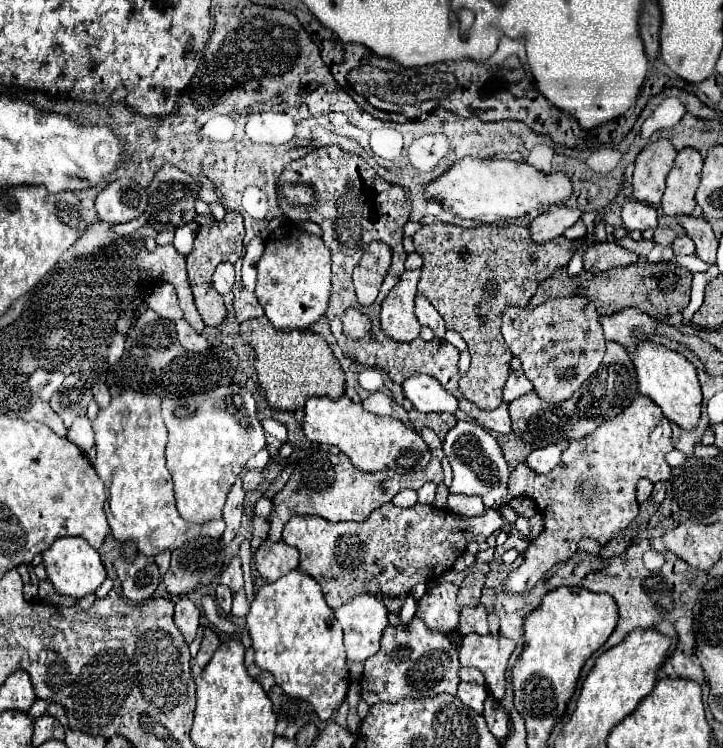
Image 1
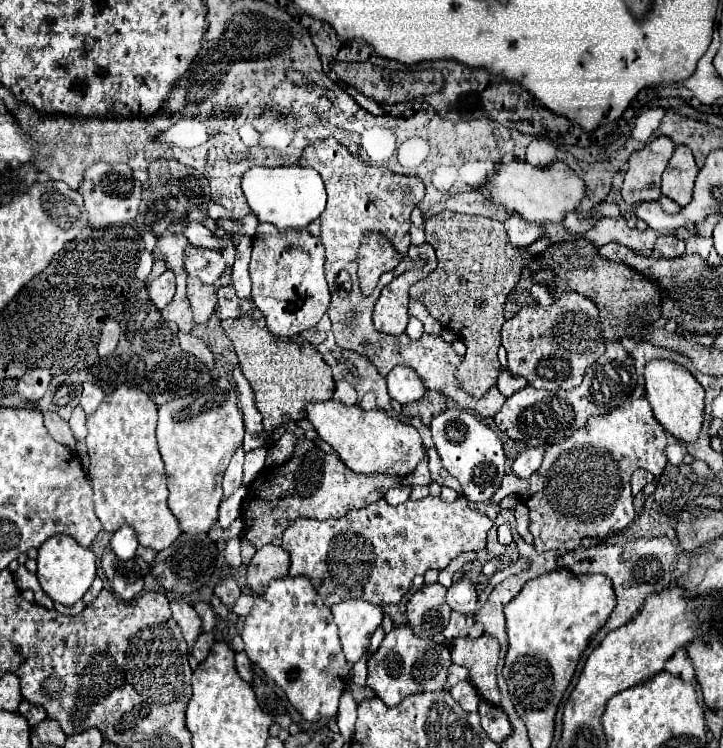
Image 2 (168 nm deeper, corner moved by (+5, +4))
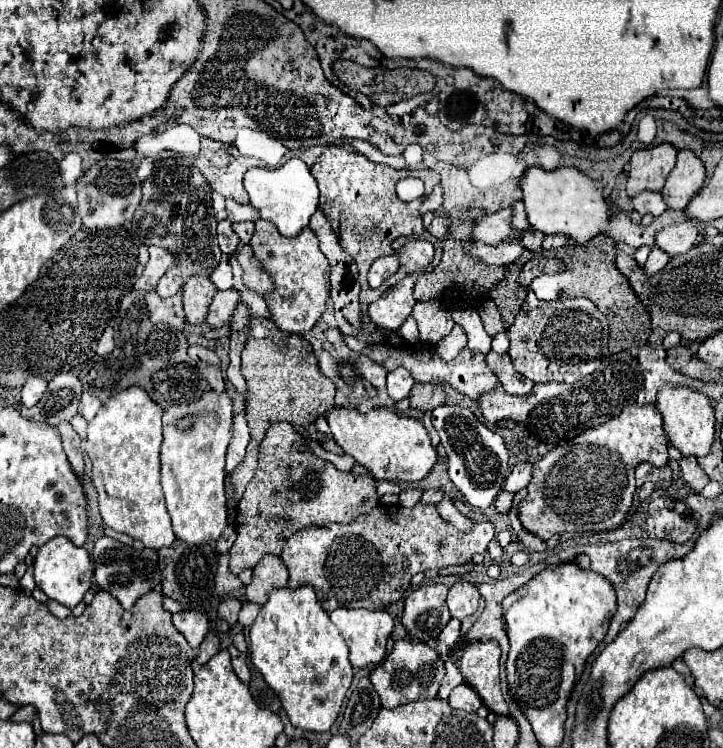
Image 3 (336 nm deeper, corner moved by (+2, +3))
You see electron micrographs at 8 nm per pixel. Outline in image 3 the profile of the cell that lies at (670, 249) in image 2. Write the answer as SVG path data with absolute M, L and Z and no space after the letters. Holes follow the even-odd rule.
M653 248L651 250L651 254L649 254L649 258L647 258L647 264L645 264L645 272L659 272L659 270L663 270L663 266L667 264L671 260L671 256L667 256L661 248Z

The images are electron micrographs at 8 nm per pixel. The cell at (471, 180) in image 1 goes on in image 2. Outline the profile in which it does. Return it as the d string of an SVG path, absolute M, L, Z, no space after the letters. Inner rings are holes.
M514 159L510 163L500 165L496 175L488 183L486 195L494 205L516 211L522 219L530 223L544 225L544 223L558 223L564 219L568 211L574 211L586 195L586 183L566 163L556 161L552 167L540 169L532 167L526 161Z

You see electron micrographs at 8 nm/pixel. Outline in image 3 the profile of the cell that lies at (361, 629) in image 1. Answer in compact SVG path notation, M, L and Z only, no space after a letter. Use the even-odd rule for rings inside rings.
M337 608L329 614L349 646L353 668L371 668L385 656L385 644L393 630L393 618L381 610Z

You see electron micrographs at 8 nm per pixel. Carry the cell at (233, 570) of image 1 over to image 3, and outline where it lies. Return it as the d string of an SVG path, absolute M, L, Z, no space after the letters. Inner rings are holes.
M227 598L225 602L221 602L219 604L219 616L229 624L229 626L233 626L235 622L237 622L237 614L239 614L239 608L241 608L241 602L237 600L237 598Z

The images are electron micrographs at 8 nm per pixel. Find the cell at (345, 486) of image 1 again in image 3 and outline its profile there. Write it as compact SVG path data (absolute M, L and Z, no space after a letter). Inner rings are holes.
M277 422L267 430L263 442L259 444L257 472L251 478L251 482L247 484L243 498L237 504L237 518L235 518L237 540L235 540L233 548L229 550L231 572L239 574L243 568L253 568L265 554L279 556L285 540L301 528L329 526L333 522L349 524L357 516L369 514L377 504L379 504L377 482L373 480L371 474L353 474L353 472L337 470L331 462L317 458L309 450L301 450L301 436L295 432L295 428L291 424Z

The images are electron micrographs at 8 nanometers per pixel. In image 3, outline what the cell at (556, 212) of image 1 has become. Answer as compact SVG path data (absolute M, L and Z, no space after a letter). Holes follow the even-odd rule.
M503 208L497 210L493 214L487 214L481 220L475 220L475 230L473 230L473 238L481 244L491 244L491 246L499 246L505 240L509 240L511 232L513 232L513 210L511 208Z

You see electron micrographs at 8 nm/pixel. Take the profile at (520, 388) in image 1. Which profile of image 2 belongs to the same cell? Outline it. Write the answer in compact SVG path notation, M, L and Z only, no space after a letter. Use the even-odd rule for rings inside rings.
M502 369L500 375L498 375L498 389L500 393L504 393L506 397L512 397L516 391L524 389L528 385L528 381L524 377L514 377L508 369Z

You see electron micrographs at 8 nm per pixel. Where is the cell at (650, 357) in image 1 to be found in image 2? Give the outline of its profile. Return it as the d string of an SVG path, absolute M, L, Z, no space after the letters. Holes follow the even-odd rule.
M650 361L644 369L646 399L652 405L654 417L660 421L666 433L684 443L696 443L704 421L704 389L702 385L680 365L672 361Z

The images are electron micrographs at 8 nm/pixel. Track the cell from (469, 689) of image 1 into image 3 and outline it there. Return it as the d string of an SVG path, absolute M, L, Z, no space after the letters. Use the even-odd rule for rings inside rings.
M461 684L451 692L449 704L453 708L465 710L465 712L477 712L481 706L481 698L477 696L477 692L469 684Z

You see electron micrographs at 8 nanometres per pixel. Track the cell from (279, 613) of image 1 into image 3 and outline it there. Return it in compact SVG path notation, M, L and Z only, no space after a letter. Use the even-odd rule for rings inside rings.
M311 586L273 590L251 626L249 642L255 668L279 696L291 724L311 732L327 732L353 682L353 668L345 640L317 602L315 590Z

